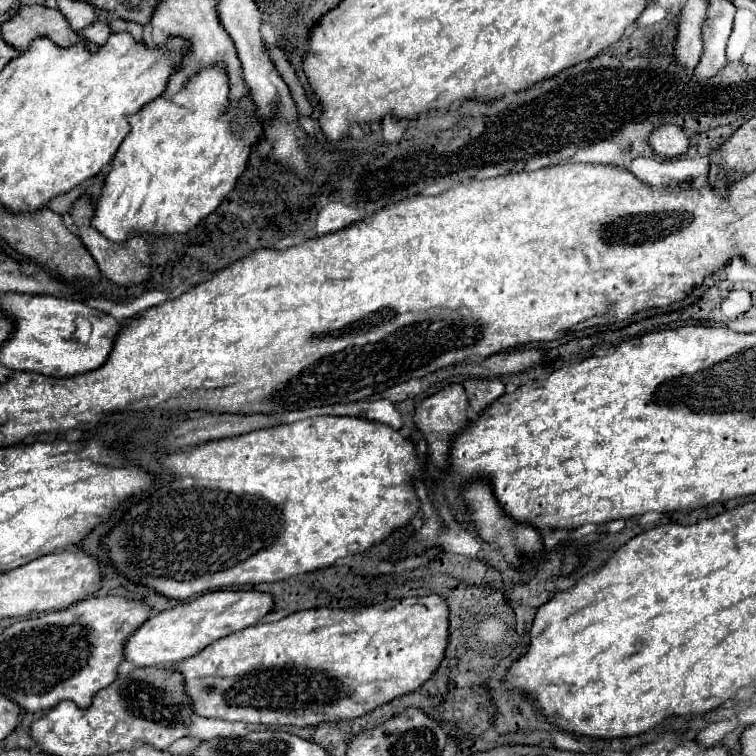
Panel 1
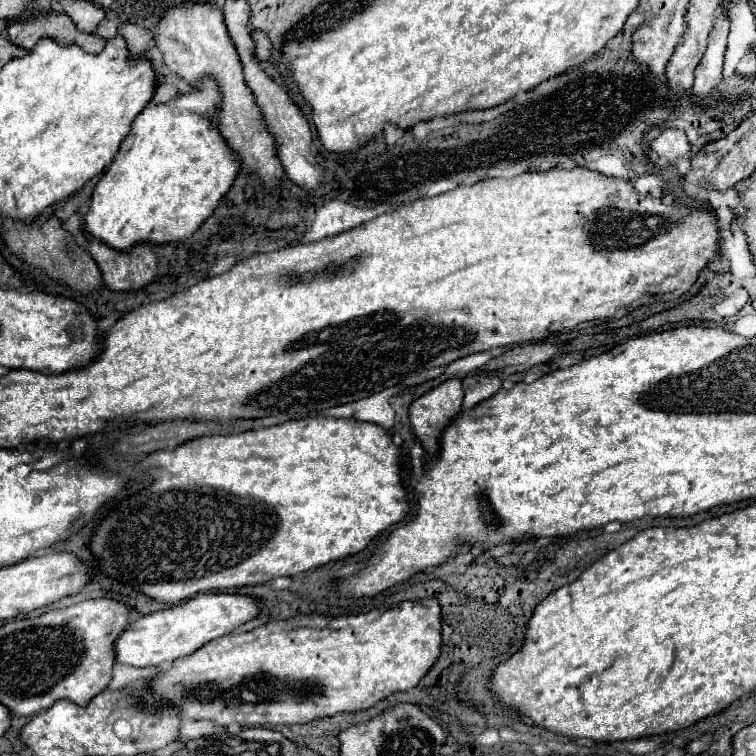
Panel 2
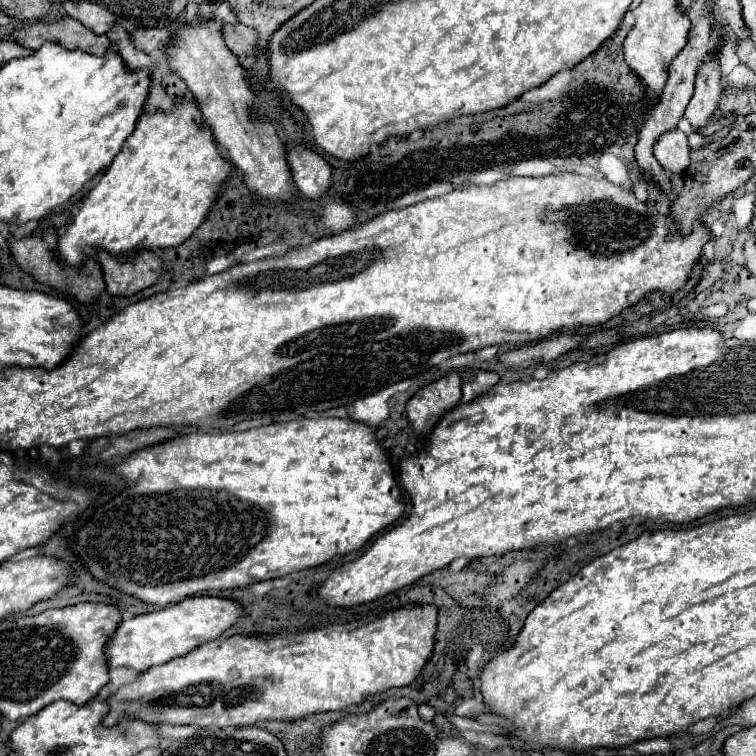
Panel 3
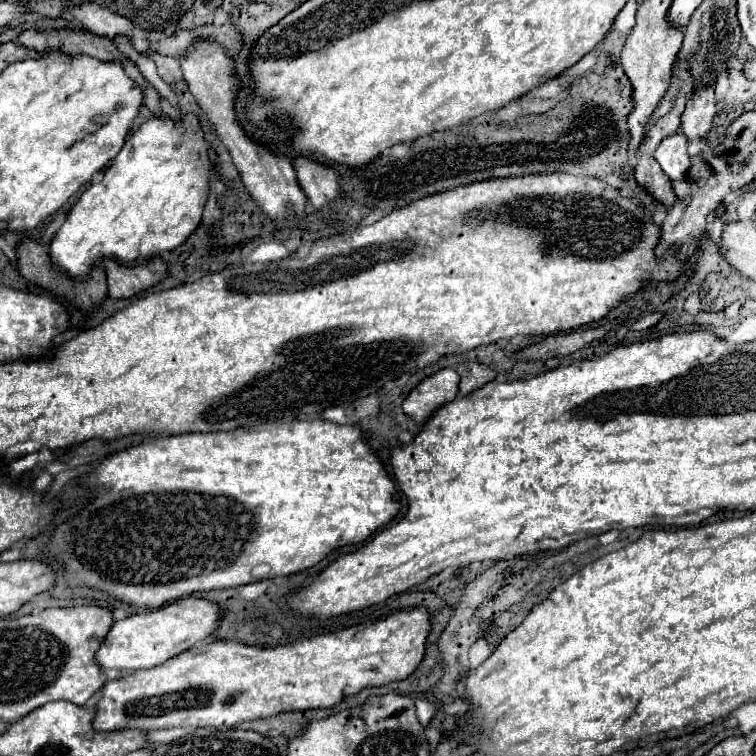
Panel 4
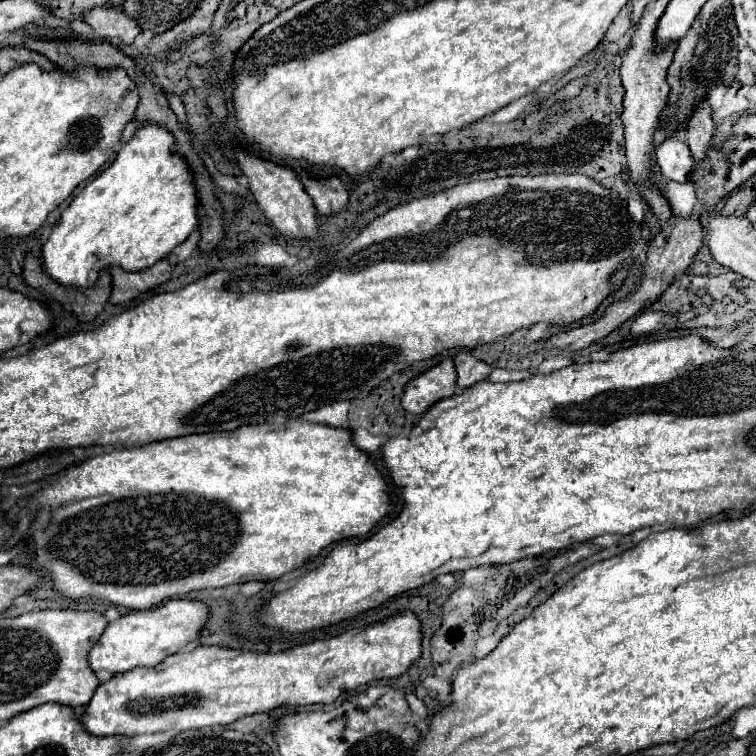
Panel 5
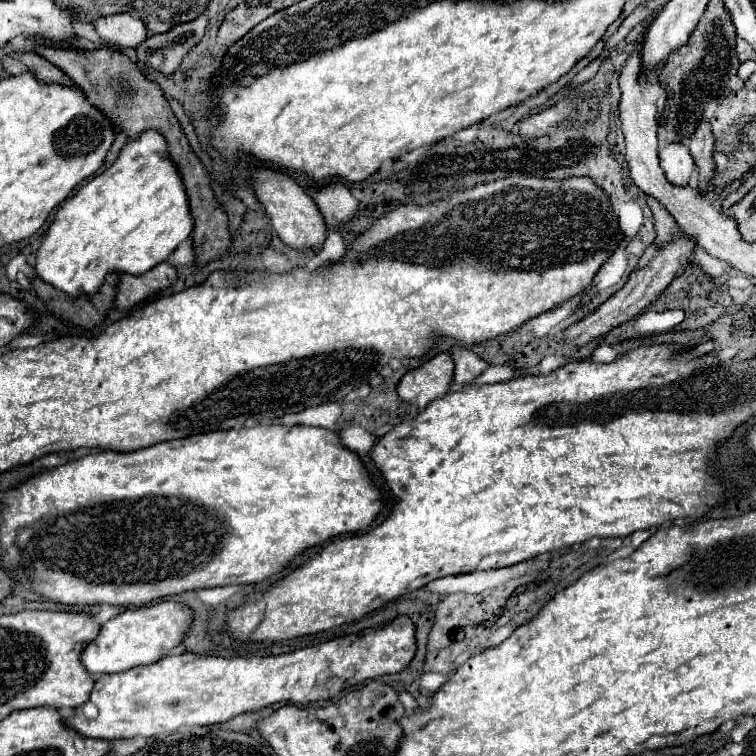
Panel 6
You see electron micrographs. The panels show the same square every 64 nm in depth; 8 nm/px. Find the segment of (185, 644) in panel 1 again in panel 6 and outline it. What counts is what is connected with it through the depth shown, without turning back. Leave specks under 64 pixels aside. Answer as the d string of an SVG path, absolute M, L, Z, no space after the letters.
M156 602L150 606L140 606L124 610L110 618L96 640L92 640L82 652L82 664L90 674L112 674L124 672L140 664L152 664L168 650L176 648L192 620L190 608L176 602Z

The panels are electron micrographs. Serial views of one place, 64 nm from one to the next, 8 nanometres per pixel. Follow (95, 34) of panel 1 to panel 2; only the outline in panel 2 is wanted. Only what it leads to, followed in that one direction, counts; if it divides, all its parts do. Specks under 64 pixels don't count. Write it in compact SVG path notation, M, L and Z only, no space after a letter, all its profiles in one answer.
M114 18L114 20L104 20L104 22L100 24L100 30L96 30L96 36L102 36L102 38L106 38L106 40L116 38L116 36L118 36L118 24L120 24L118 18Z

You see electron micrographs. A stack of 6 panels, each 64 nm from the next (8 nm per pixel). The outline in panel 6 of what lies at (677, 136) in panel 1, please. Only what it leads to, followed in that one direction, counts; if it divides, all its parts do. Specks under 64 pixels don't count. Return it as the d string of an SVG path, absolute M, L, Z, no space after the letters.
M668 144L658 152L658 156L668 182L674 186L688 186L690 176L696 168L688 148L684 144Z

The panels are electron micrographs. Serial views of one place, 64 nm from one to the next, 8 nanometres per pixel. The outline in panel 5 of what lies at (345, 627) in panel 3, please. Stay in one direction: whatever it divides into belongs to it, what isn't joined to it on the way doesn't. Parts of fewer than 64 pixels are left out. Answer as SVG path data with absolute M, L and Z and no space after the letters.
M402 612L385 619L384 622L372 624L366 630L355 628L328 640L316 640L276 654L198 646L188 652L172 654L158 666L134 668L130 672L116 674L110 680L102 682L88 704L88 714L80 716L80 724L92 736L136 736L166 730L226 726L242 716L268 712L278 706L330 704L346 690L354 690L378 678L394 678L404 674L410 668L410 664L420 656L420 640L420 622L412 612Z

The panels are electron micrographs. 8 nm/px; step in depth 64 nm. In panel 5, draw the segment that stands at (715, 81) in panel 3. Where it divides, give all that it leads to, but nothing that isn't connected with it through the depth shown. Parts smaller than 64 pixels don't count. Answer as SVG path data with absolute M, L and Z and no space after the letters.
M704 102L704 106L700 106L696 114L692 114L692 122L688 122L688 130L686 130L688 146L696 162L706 160L708 148L712 144L712 134L714 134L714 122L710 114L710 106Z

